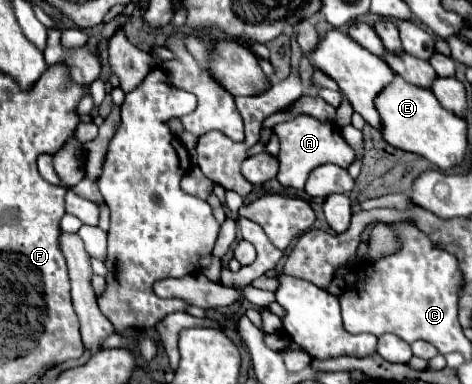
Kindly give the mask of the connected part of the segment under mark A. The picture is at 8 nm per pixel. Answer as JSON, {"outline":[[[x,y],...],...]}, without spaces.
{"outline":[[[296,115],[284,123],[278,123],[272,131],[280,141],[278,181],[284,187],[304,189],[304,183],[306,183],[310,171],[316,169],[318,165],[334,163],[342,169],[348,169],[350,163],[354,161],[354,149],[344,141],[340,127],[336,123],[322,123],[310,115]]]}

